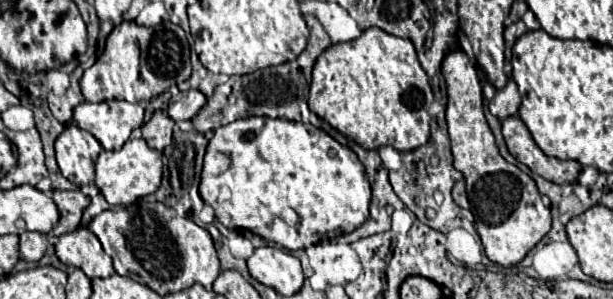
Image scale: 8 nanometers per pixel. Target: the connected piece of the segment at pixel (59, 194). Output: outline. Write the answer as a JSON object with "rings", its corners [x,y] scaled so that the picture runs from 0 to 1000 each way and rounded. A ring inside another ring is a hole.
{"rings":[[[126,632],[126,639],[86,639],[83,666],[96,699],[96,739],[80,779],[80,793],[96,793],[113,773],[122,773],[132,746],[135,699],[145,686],[145,659]]]}

